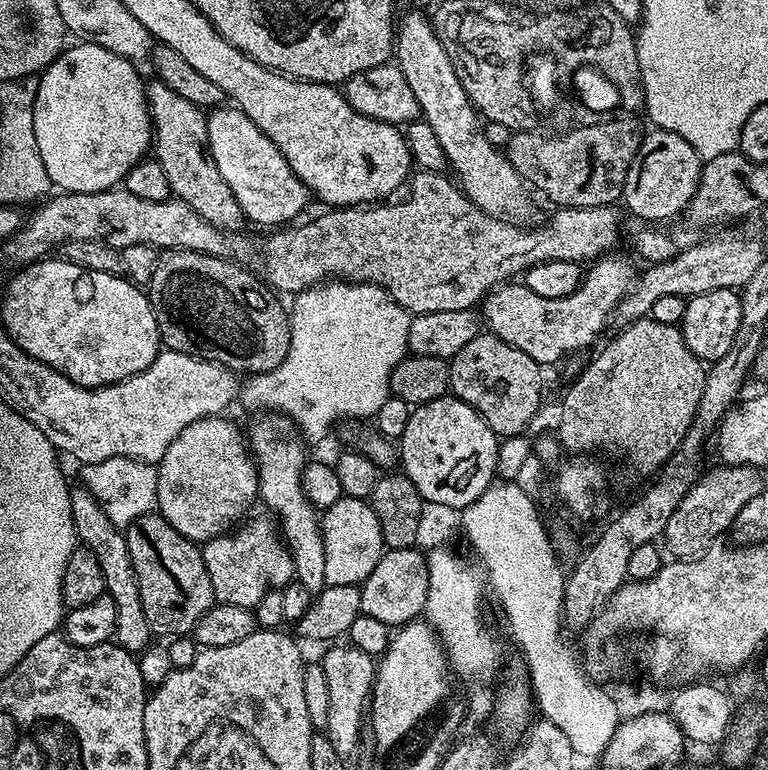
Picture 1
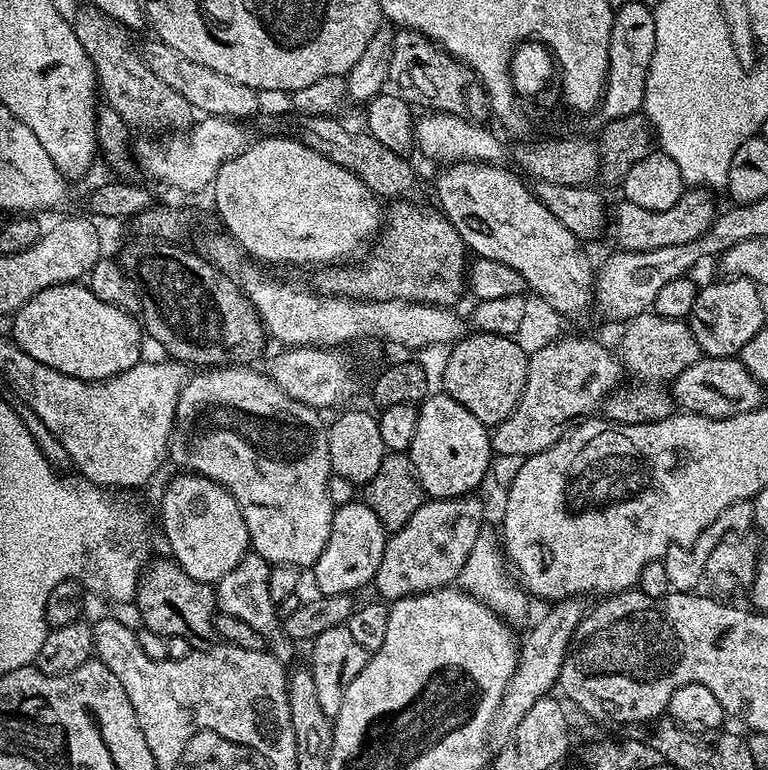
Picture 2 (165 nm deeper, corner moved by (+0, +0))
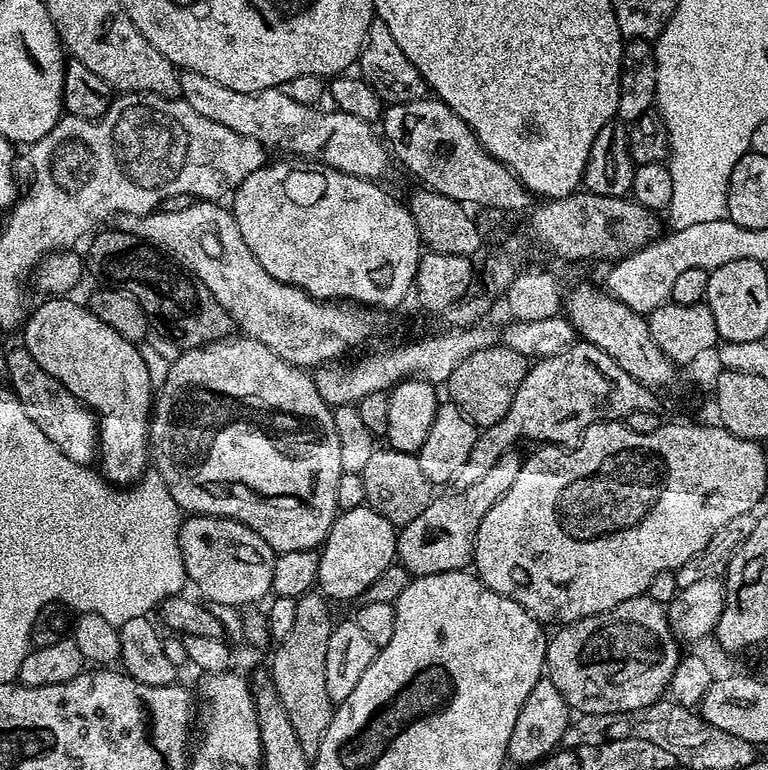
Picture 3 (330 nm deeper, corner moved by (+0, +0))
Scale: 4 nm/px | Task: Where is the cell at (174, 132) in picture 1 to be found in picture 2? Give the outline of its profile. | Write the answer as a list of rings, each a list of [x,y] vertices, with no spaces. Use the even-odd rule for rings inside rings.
[[[91,6],[80,8],[70,23],[82,50],[90,58],[96,71],[96,82],[103,99],[133,129],[145,128],[148,134],[168,134],[173,130],[184,130],[193,123],[194,109],[178,90],[166,86],[166,82],[154,75],[154,70],[146,66],[143,55],[132,45],[129,29],[117,24],[113,16]]]

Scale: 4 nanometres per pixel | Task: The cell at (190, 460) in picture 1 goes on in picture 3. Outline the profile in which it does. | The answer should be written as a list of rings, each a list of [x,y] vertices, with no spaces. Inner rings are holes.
[[[189,515],[180,526],[180,549],[187,579],[191,583],[193,580],[197,590],[201,592],[199,595],[213,605],[252,604],[255,600],[262,599],[264,595],[267,597],[272,591],[277,553],[273,552],[272,547],[245,524],[239,524],[238,521],[230,520],[226,516]]]

